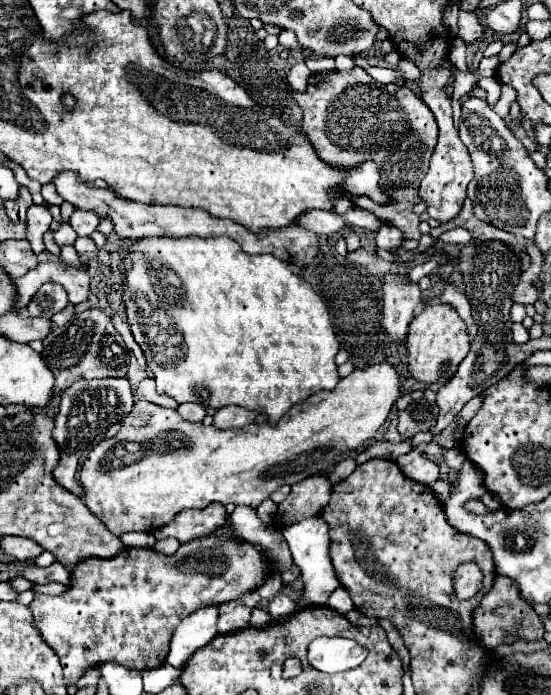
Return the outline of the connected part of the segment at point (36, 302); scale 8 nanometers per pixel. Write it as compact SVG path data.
M48 282L40 286L40 290L32 296L28 304L28 314L30 316L42 316L42 318L52 318L56 312L60 312L68 304L66 290L60 284Z

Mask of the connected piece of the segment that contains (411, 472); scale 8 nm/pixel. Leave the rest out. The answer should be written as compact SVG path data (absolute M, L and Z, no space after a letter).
M412 448L408 454L398 456L396 464L402 468L402 472L408 478L422 482L426 486L432 486L438 480L438 466L432 460L428 460L426 456L422 456L418 448Z

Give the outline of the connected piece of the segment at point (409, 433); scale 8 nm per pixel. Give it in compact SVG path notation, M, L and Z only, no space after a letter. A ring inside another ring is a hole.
M426 398L414 400L406 410L398 412L398 432L404 438L412 438L418 432L432 430L436 424L438 406L428 402Z

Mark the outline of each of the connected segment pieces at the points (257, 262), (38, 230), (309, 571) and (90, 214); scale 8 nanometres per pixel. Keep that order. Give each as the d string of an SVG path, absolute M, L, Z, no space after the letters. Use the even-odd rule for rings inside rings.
M146 236L138 240L138 244L132 246L132 268L126 278L126 314L128 324L134 334L134 340L140 344L146 356L146 364L154 374L156 390L158 394L166 394L174 398L178 404L182 402L198 402L208 412L220 410L222 406L236 404L246 410L254 410L258 414L264 414L268 422L278 422L292 406L304 402L312 394L320 390L330 390L340 382L338 366L334 362L340 342L332 330L330 314L324 304L324 300L314 292L314 288L302 280L298 274L290 272L286 264L274 256L252 256L246 254L238 242L234 242L228 236L216 236L216 238L198 238L198 236L186 236L186 238L166 238L166 236Z
M32 204L28 208L28 234L26 240L32 242L32 250L42 252L44 244L42 244L42 234L50 228L52 216L50 216L50 206L44 204Z
M320 514L304 520L304 522L298 522L298 524L292 524L288 530L284 530L284 540L288 542L290 546L290 552L292 552L292 558L294 558L294 564L300 568L302 572L302 582L304 582L304 602L298 602L296 608L306 608L306 606L316 606L316 604L326 604L330 594L340 586L336 574L334 574L334 568L332 568L332 562L330 562L330 556L328 556L328 548L330 548L329 527Z
M74 210L74 214L70 216L70 226L78 232L78 236L88 236L98 228L98 214L94 210Z

